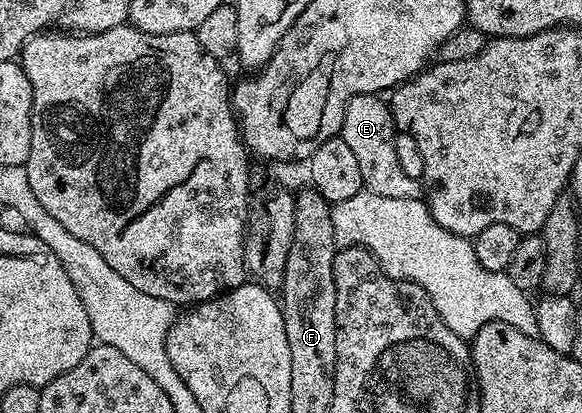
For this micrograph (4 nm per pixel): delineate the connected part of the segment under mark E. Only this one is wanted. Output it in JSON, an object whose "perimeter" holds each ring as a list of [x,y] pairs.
{"perimeter":[[[381,94],[357,95],[348,101],[340,138],[356,157],[360,165],[360,177],[365,190],[380,197],[400,197],[401,199],[422,199],[424,183],[421,178],[413,179],[402,168],[398,151],[394,148],[394,115],[390,112],[389,102]]]}

